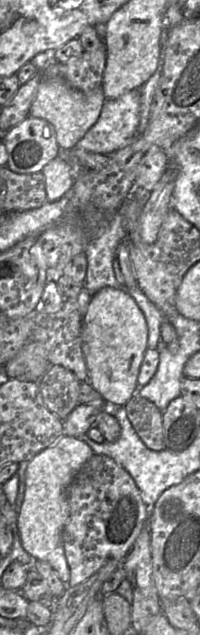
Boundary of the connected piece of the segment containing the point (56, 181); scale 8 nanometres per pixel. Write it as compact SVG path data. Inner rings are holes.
M62 154L44 166L41 173L45 179L47 202L55 202L64 197L75 181L75 164Z

